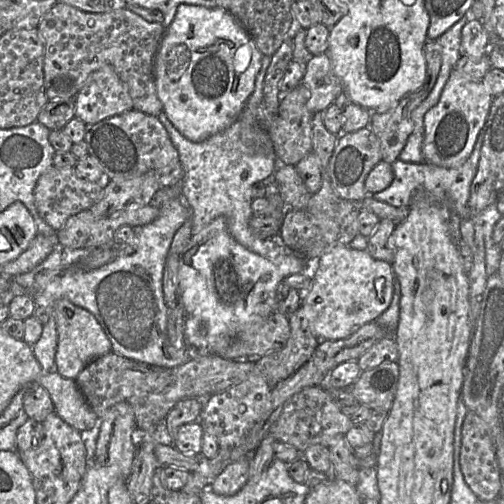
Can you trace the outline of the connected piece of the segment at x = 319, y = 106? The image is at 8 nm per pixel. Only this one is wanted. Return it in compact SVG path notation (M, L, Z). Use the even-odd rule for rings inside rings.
M327 53L314 55L305 64L305 74L301 84L308 89L307 107L312 114L323 112L333 105L343 91Z

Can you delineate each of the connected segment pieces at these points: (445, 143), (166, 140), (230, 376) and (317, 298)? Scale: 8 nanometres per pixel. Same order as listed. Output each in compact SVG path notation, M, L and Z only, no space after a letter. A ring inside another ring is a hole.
M452 70L439 102L424 116L424 163L445 168L460 166L474 149L493 97L482 81L472 80Z
M129 110L96 124L86 124L84 141L88 146L89 155L97 160L105 173L105 184L108 180L129 179L142 175L149 170L153 170L156 173L160 189L181 185L184 178L184 169L179 159L178 151L157 116L137 110Z
M113 352L89 362L75 378L86 402L102 419L108 409L119 402L128 403L134 412L139 430L146 432L162 420L166 420L173 406L187 398L207 399L245 381L255 362L237 362L218 355L194 353L186 363L171 369L141 364Z
M337 246L319 258L312 285L302 294L302 308L319 340L340 340L375 321L389 307L394 286L390 263L374 259L367 250Z

